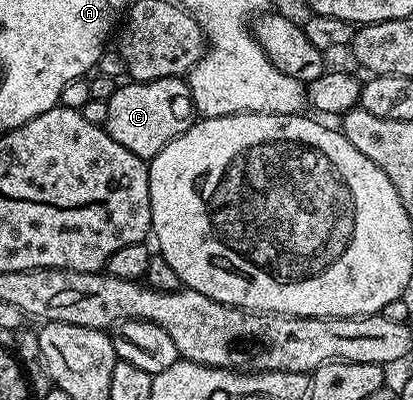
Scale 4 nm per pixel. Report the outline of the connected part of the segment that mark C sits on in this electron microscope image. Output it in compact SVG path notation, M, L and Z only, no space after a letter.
M182 77L162 78L152 82L128 81L128 86L120 85L108 100L109 116L105 127L107 134L117 140L129 152L139 158L150 160L168 146L177 136L181 136L197 121L195 105L191 99L191 89Z

